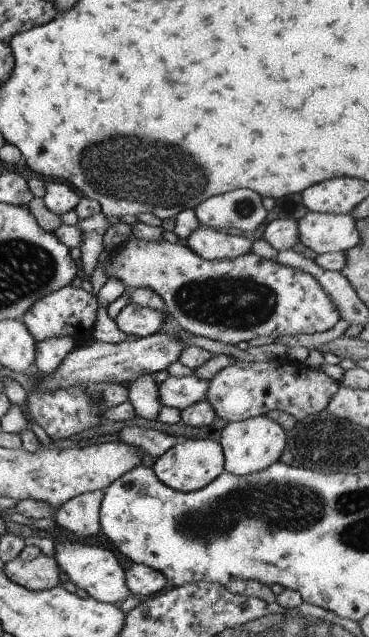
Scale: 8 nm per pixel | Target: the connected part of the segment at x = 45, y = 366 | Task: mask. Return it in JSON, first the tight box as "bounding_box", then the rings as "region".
{"bounding_box":[33,336,74,374],"region":[[[68,336],[51,337],[42,342],[35,342],[33,368],[45,374],[53,372],[72,349],[74,343]]]}

